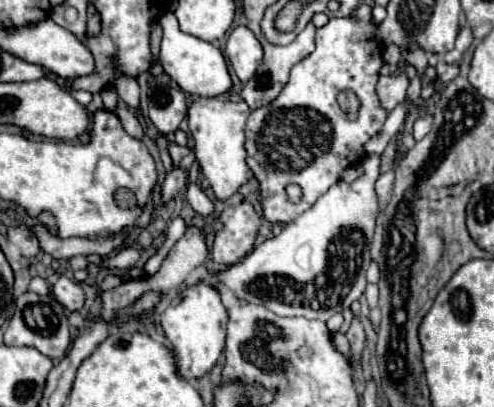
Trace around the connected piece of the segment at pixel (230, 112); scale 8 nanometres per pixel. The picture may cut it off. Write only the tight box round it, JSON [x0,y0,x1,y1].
[187,98,251,200]

